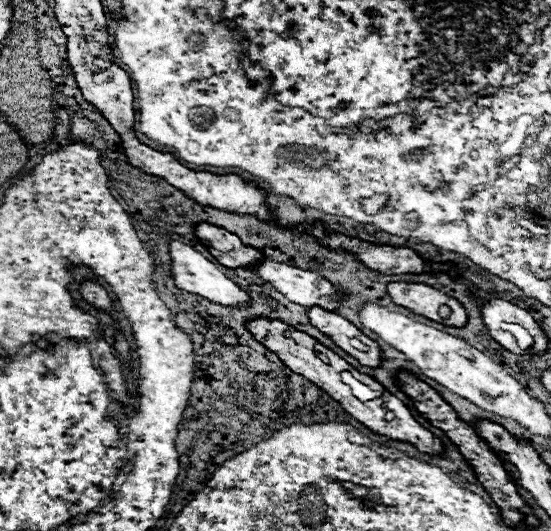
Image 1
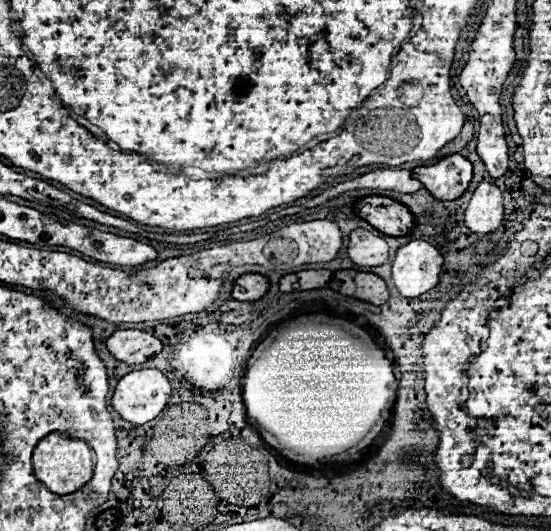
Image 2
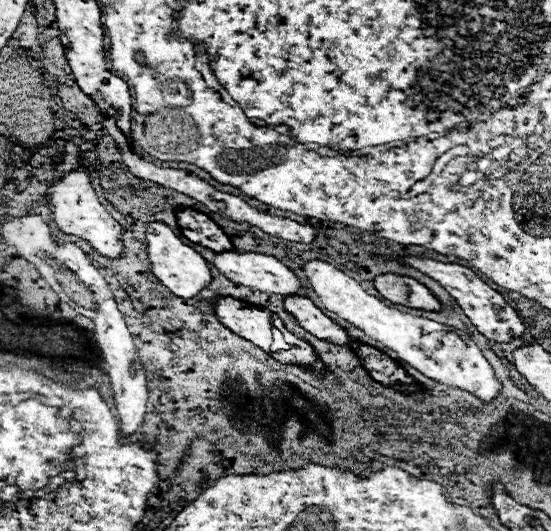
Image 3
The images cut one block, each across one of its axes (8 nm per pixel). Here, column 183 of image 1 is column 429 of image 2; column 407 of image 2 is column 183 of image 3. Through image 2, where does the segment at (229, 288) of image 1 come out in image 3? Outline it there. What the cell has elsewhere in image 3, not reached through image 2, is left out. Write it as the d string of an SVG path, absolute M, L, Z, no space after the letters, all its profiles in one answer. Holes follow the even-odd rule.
M150 222L146 226L146 246L148 246L148 258L152 264L152 274L174 294L180 298L192 298L196 296L204 286L210 284L210 268L208 262L190 246L186 246L166 224L162 222Z

